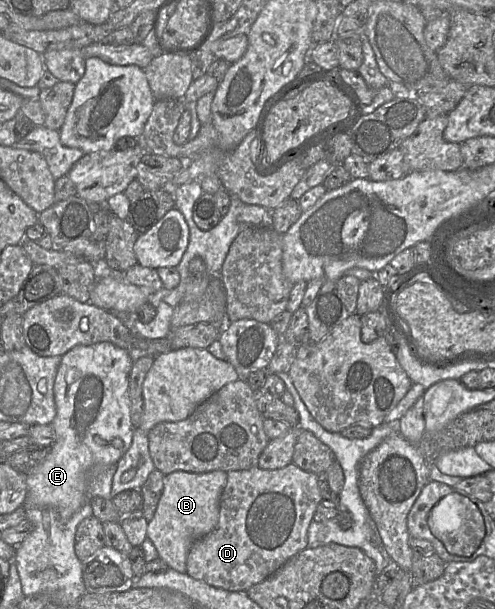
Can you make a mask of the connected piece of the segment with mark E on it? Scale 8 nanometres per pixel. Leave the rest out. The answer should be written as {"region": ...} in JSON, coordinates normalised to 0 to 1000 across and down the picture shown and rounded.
{"region":[[[222,562],[156,567],[125,585],[111,629],[113,683],[105,700],[113,721],[97,745],[53,778],[55,813],[48,834],[109,837],[123,856],[139,854],[176,823],[176,777],[194,765],[236,762],[263,736],[273,706],[265,690],[261,617],[269,601],[263,580]]]}

